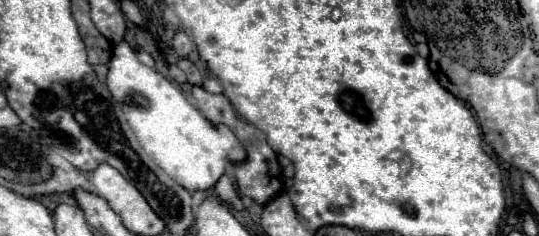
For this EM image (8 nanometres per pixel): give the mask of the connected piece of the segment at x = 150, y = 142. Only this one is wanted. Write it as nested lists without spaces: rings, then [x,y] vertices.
[[[122,41],[112,53],[106,85],[114,99],[122,105],[126,119],[144,151],[148,151],[152,161],[188,191],[210,189],[224,173],[226,163],[246,157],[244,147],[228,127],[212,125],[204,119],[178,85],[142,65],[126,41]]]

